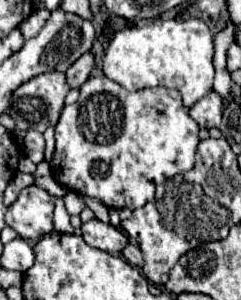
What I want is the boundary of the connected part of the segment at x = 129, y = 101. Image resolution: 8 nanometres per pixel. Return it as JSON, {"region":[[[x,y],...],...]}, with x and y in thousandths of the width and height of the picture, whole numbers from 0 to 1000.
{"region":[[[378,253],[361,280],[336,287],[320,340],[261,360],[228,420],[228,513],[212,533],[212,573],[253,620],[402,660],[444,693],[560,700],[635,667],[651,613],[685,607],[701,587],[801,560],[817,480],[826,420],[784,387],[784,360],[759,353],[743,300],[643,287],[535,307],[444,253]]]}

